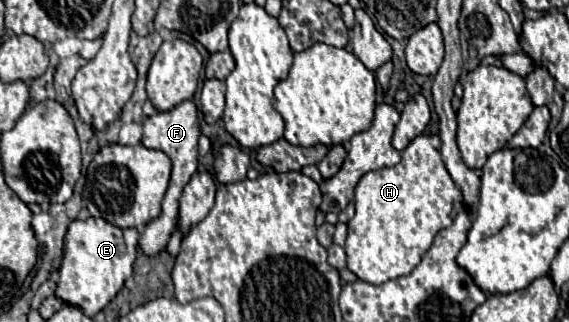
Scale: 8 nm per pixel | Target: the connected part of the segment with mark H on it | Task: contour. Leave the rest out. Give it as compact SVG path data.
M421 134L401 152L399 164L367 172L355 188L355 216L347 222L347 268L369 284L409 274L433 244L439 230L449 228L463 208L463 196L451 180L440 154L437 135Z

